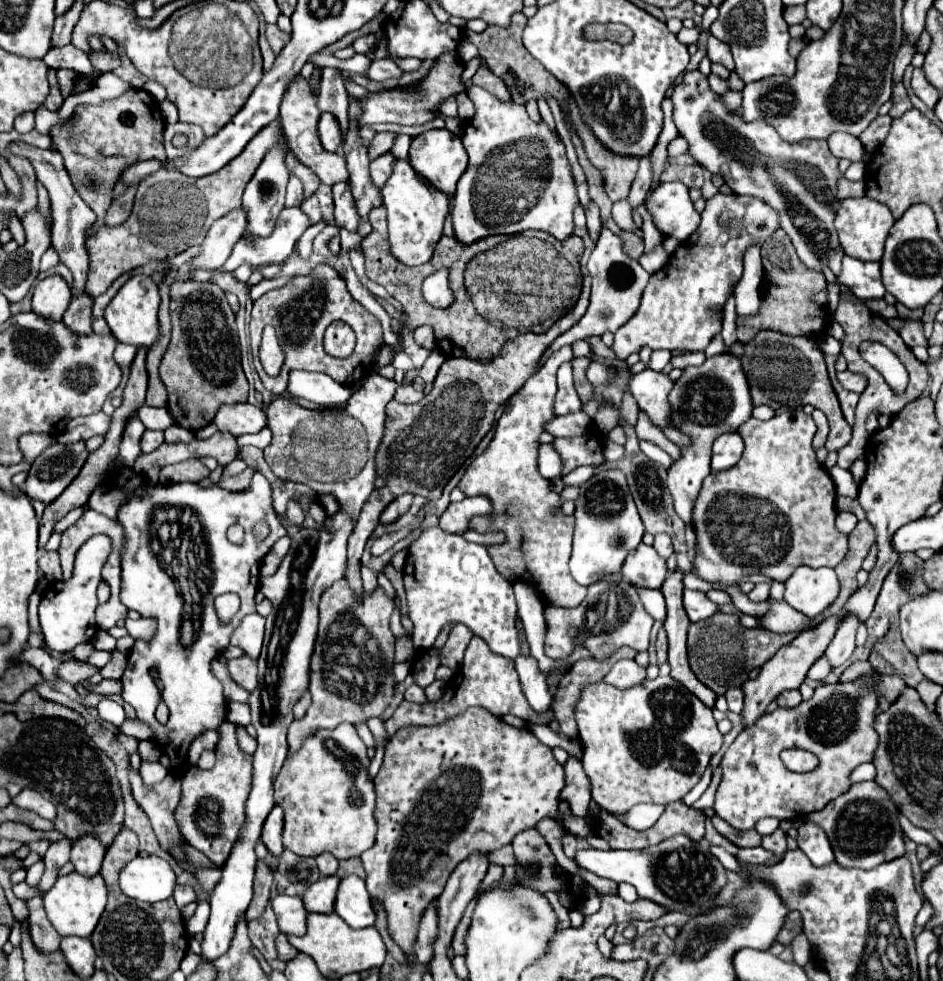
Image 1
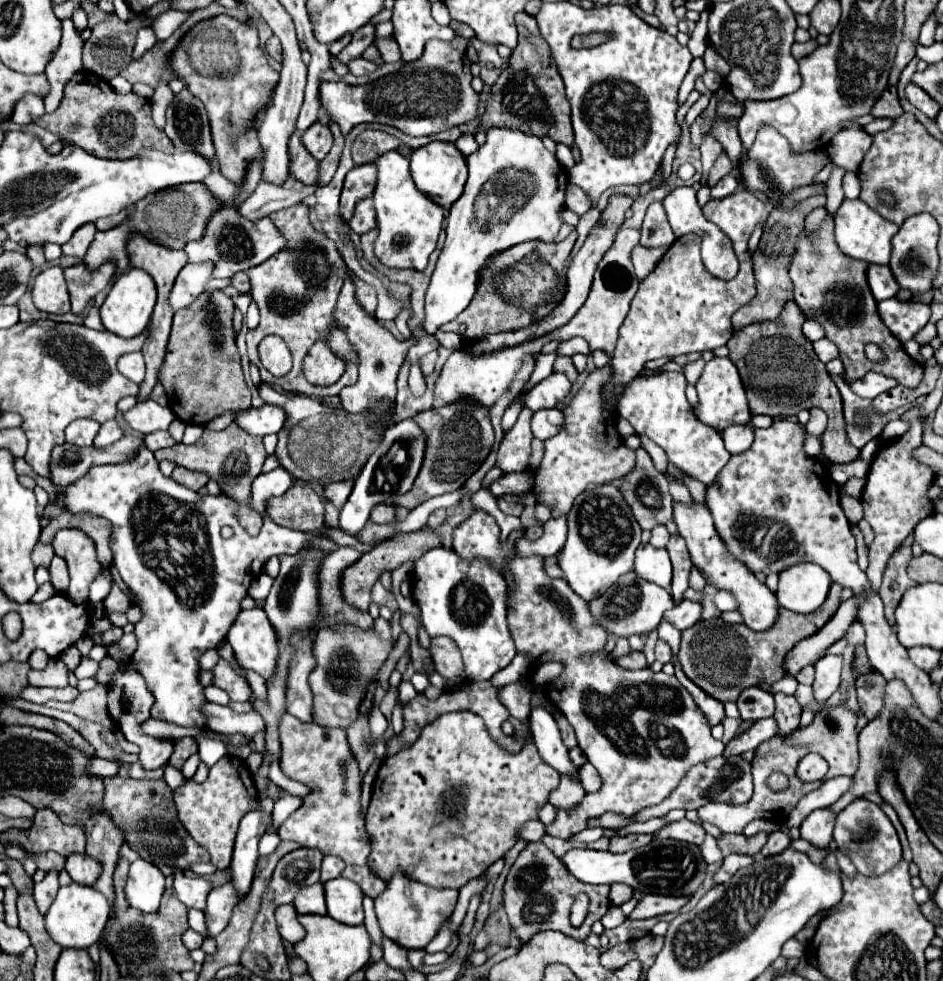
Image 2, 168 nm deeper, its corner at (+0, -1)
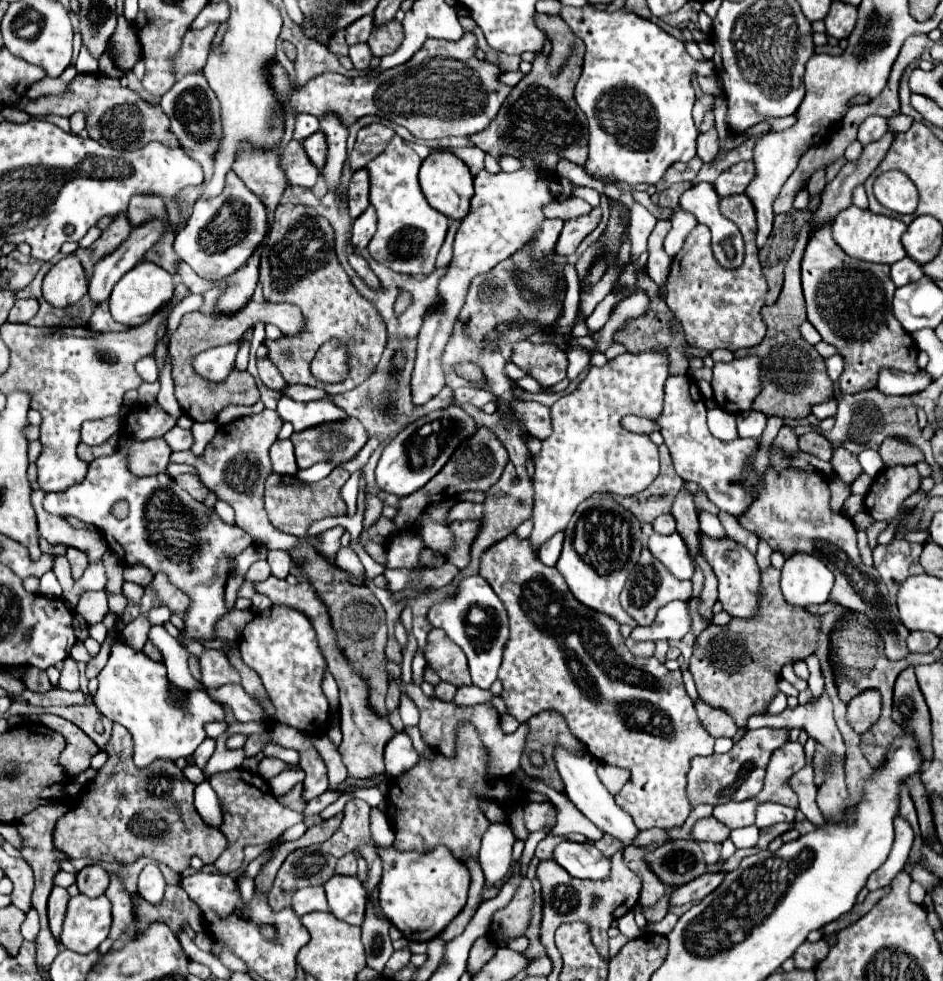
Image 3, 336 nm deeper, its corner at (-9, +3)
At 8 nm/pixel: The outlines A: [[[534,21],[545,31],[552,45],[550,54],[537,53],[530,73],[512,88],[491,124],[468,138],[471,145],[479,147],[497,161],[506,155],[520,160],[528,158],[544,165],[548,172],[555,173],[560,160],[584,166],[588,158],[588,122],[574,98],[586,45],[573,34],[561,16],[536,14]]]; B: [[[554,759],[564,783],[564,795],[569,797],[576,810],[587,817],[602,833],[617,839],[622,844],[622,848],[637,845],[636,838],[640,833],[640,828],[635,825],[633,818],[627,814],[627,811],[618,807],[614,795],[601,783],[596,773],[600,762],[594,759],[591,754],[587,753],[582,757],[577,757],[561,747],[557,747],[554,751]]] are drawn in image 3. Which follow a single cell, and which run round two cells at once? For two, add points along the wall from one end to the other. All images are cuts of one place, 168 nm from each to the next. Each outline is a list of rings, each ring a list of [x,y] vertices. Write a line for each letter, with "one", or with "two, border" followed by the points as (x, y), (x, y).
A: one
B: one

